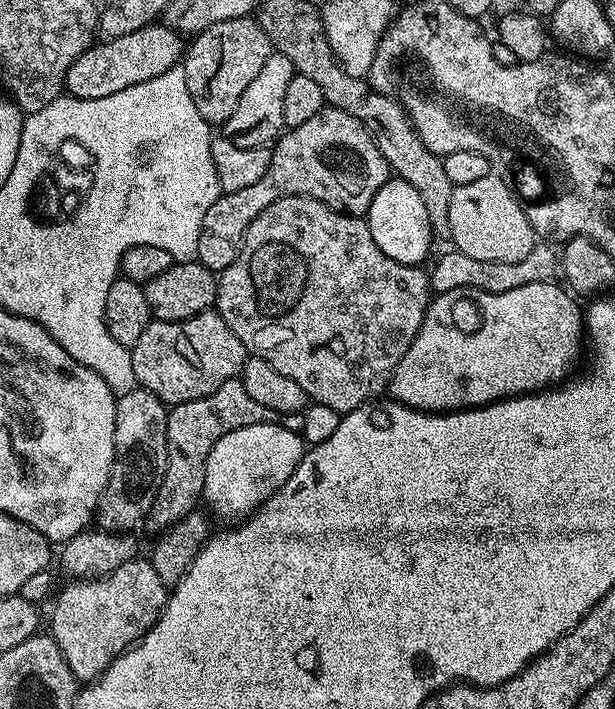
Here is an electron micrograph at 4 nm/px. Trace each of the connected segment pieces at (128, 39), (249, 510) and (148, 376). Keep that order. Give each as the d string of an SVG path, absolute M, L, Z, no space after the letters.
M153 22L133 33L122 34L121 37L101 39L86 49L70 66L64 79L67 95L83 100L104 98L124 90L126 86L158 78L158 74L166 74L166 70L181 63L186 44L180 40L183 40L181 33L164 22Z
M255 424L230 430L210 450L206 458L203 499L213 513L225 516L228 522L247 518L265 504L294 474L302 462L306 445L301 433L286 430L281 424Z
M209 310L185 320L153 319L146 330L142 330L142 338L138 338L138 342L132 345L130 359L134 362L135 383L153 392L165 405L171 406L190 402L194 398L206 398L206 394L214 394L222 382L237 379L244 371L246 349L238 334L226 326L220 313Z

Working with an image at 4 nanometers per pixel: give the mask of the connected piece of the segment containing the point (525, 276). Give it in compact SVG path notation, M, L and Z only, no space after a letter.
M548 242L536 243L534 250L530 250L530 254L526 254L526 258L521 258L518 262L482 262L482 258L470 258L470 254L449 250L445 256L438 257L436 265L430 268L430 288L436 294L459 288L505 292L534 282L551 281L555 277L552 275L557 275L557 272L558 252Z

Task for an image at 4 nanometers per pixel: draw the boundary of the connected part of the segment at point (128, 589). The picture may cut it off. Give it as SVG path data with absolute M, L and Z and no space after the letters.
M148 558L126 562L105 576L68 583L72 584L55 593L50 635L58 642L70 670L80 682L95 680L115 656L122 655L151 630L170 595Z

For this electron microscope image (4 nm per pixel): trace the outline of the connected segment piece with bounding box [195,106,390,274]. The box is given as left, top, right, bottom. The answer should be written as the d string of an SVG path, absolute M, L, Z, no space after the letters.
M329 106L314 114L312 118L306 118L306 122L289 127L275 141L271 153L272 160L268 164L266 174L257 184L246 186L237 192L223 193L214 202L214 206L206 210L195 259L211 272L219 274L222 270L226 270L226 266L230 266L230 262L234 262L236 249L240 247L240 241L244 239L244 232L250 226L250 222L254 222L254 218L258 218L258 214L266 210L266 206L270 206L281 196L313 196L315 200L321 200L323 204L338 212L363 217L374 194L378 194L380 187L390 178L388 161L383 157L382 150L376 145L375 138L367 126L346 111Z

